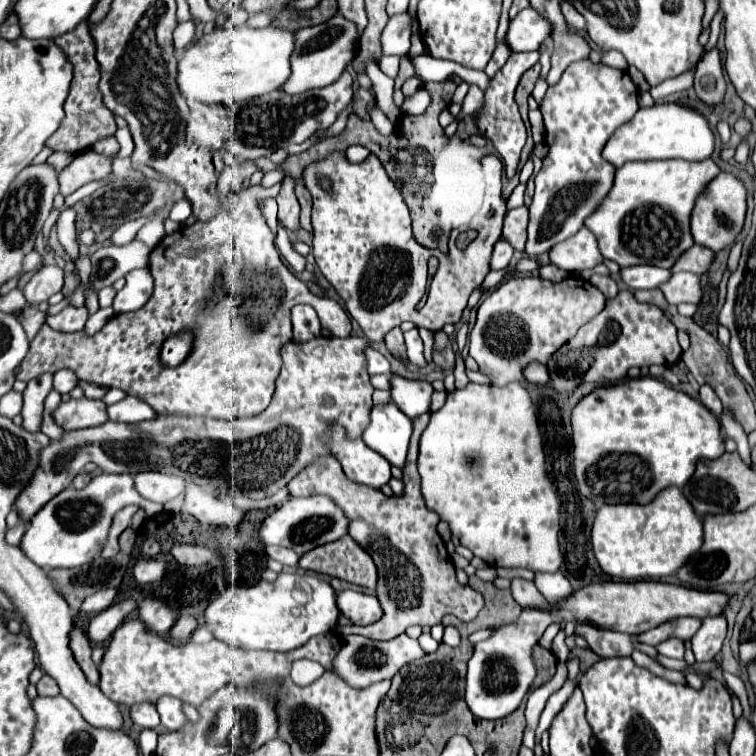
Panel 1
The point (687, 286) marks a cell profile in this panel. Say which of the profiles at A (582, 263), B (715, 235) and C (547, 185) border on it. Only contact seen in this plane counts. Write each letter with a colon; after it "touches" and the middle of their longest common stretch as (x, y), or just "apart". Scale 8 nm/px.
A: apart
B: apart
C: apart

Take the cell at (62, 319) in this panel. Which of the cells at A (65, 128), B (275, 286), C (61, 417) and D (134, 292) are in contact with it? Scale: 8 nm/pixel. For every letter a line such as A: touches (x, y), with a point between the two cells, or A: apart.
A: apart
B: touches (61, 331)
C: apart
D: apart

